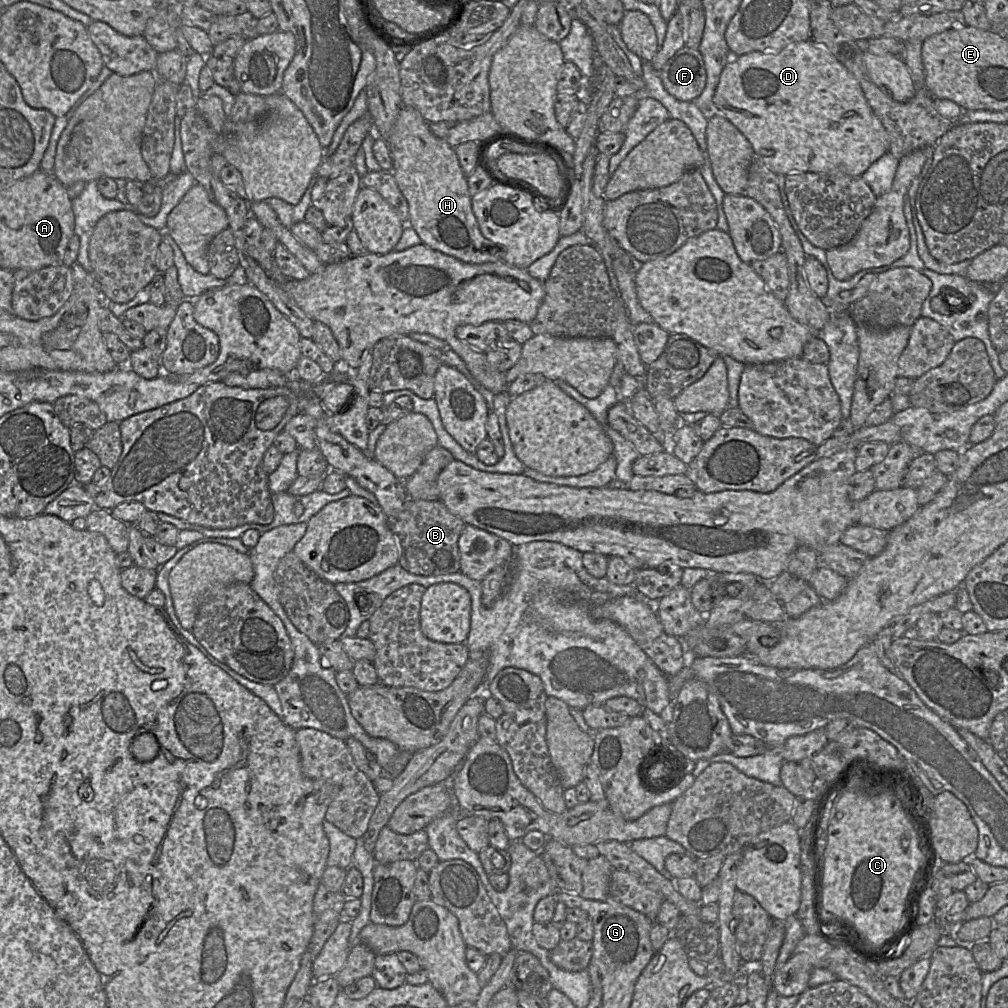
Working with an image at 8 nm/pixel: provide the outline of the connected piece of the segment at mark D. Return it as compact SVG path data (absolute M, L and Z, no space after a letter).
M812 40L791 43L776 51L749 52L740 56L733 56L721 73L713 96L713 112L719 113L729 120L749 141L755 157L760 159L776 175L786 176L794 172L825 173L838 171L850 176L861 176L873 162L888 153L889 150L886 130L869 106L859 82L834 55Z

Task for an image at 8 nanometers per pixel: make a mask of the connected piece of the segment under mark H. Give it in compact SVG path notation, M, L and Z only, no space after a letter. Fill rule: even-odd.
M403 105L386 143L393 161L392 174L408 203L409 222L407 226L411 226L417 232L422 244L466 263L483 264L504 261L504 250L485 238L480 231L472 210L468 177L460 166L454 148L431 132L428 122L420 112Z

